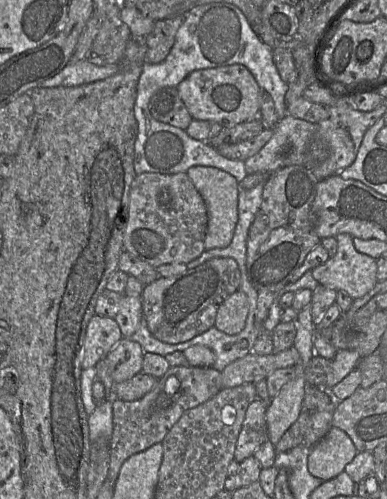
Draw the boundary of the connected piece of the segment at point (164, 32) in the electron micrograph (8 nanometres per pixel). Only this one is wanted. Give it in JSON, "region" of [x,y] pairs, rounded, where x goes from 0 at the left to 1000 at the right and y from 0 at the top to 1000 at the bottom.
{"region":[[[455,32],[401,42],[395,60],[375,74],[380,106],[375,126],[413,126],[426,120],[452,82],[457,60],[475,32]]]}

